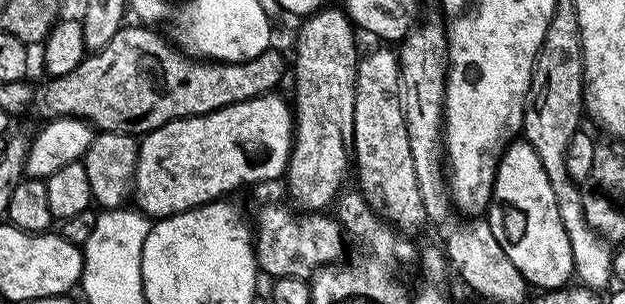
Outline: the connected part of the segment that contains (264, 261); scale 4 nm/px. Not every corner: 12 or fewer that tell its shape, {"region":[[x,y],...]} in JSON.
{"region":[[266,204],[252,228],[270,278],[304,280],[341,261],[330,214]]}

